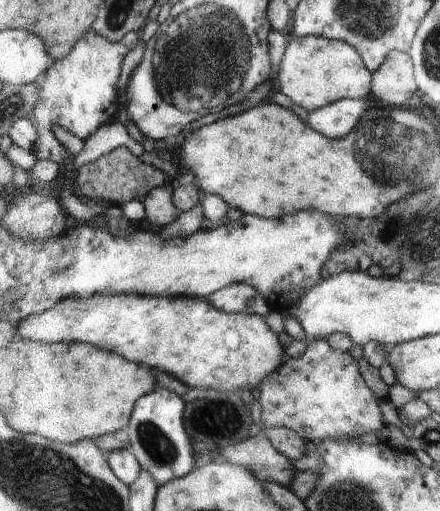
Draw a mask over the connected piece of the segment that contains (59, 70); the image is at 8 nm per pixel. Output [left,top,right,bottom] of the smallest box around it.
[31,31,141,165]

